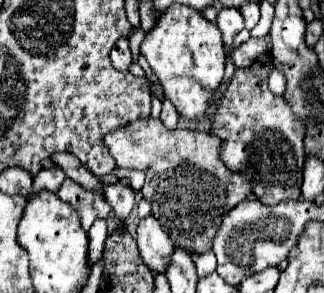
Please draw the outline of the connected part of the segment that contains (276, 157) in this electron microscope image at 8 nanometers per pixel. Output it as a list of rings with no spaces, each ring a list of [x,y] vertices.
[[[261,54],[259,60],[233,74],[219,108],[213,114],[213,134],[223,140],[223,162],[229,170],[239,170],[251,178],[255,196],[267,206],[285,200],[299,200],[303,176],[303,122],[291,114],[287,102],[267,88],[267,76],[273,68],[271,56]]]

